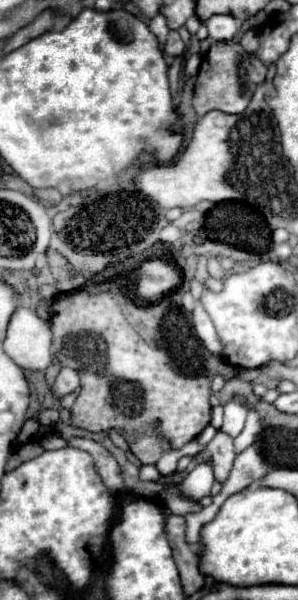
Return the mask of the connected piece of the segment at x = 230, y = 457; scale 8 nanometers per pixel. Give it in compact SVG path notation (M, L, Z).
M217 429L215 437L191 459L189 467L195 467L199 463L209 463L213 467L213 475L219 483L223 483L229 477L229 471L235 461L235 451L233 451L233 437L227 435L225 431Z

